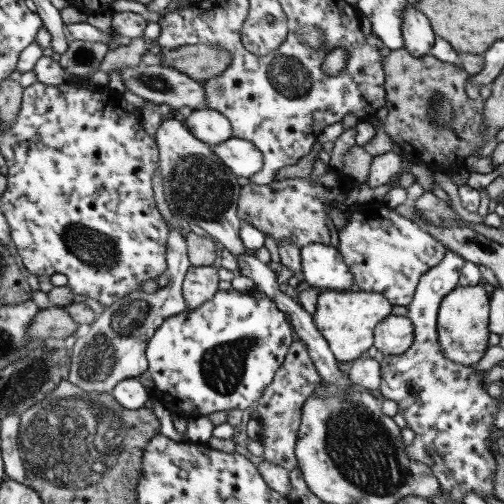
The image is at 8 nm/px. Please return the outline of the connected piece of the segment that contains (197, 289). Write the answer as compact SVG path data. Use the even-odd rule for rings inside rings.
M190 266L181 282L182 296L189 310L199 308L217 292L217 269L210 266Z

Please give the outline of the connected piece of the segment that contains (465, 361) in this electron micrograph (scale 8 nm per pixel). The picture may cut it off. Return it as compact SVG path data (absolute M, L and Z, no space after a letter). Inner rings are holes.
M483 283L455 286L439 303L436 314L437 341L443 357L461 365L471 366L481 360L487 348L489 290Z

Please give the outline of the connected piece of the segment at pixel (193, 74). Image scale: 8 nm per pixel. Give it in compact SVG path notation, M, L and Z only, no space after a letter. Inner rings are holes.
M211 44L183 45L173 50L163 49L157 57L159 65L174 68L196 81L219 76L231 64L231 55L221 45Z

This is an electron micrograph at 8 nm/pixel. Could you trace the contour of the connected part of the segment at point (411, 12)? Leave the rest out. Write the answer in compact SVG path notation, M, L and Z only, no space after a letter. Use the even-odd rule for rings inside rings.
M414 3L405 5L405 9L401 13L403 48L412 57L425 56L430 52L435 36L429 19L415 7Z

